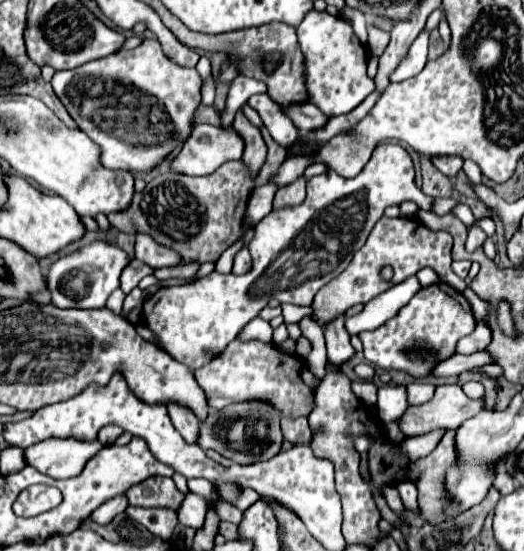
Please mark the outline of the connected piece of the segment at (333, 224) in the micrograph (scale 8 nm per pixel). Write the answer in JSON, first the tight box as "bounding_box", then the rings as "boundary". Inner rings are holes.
{"bounding_box":[142,144,436,368],"boundary":[[[378,144],[372,152],[372,158],[362,168],[362,172],[354,178],[344,178],[332,170],[312,176],[306,182],[306,200],[300,206],[288,206],[280,210],[272,210],[268,216],[264,216],[254,226],[254,236],[248,244],[248,250],[254,258],[254,268],[244,276],[234,274],[218,274],[210,272],[208,276],[186,284],[186,286],[174,286],[174,288],[162,288],[154,296],[150,296],[144,302],[142,318],[146,326],[160,338],[162,348],[176,358],[178,362],[186,364],[188,368],[200,368],[202,364],[210,362],[210,356],[206,350],[224,350],[238,332],[258,316],[258,312],[268,304],[270,298],[276,298],[280,302],[290,302],[298,306],[310,306],[316,292],[328,284],[332,278],[344,272],[344,268],[350,264],[354,252],[362,248],[366,242],[370,230],[374,224],[382,218],[382,212],[386,206],[400,204],[404,200],[414,200],[420,210],[432,212],[436,198],[426,196],[422,190],[414,184],[414,164],[410,154],[398,146],[398,144]]]}

